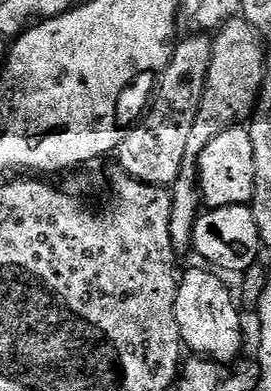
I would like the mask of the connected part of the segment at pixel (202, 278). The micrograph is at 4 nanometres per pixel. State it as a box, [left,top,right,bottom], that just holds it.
[175,269,243,364]

